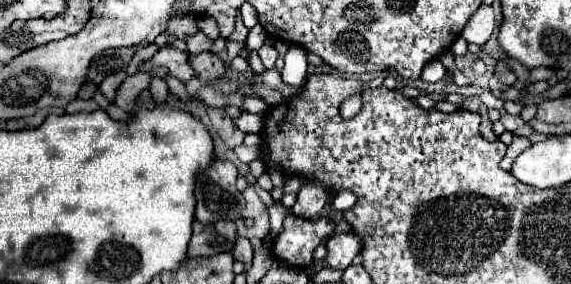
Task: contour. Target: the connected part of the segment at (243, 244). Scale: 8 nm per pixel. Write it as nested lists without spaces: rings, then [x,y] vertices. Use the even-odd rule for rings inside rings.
[[[239,237],[237,243],[235,243],[235,251],[233,251],[235,259],[243,261],[243,263],[251,263],[253,261],[253,245],[249,239],[245,237]]]

